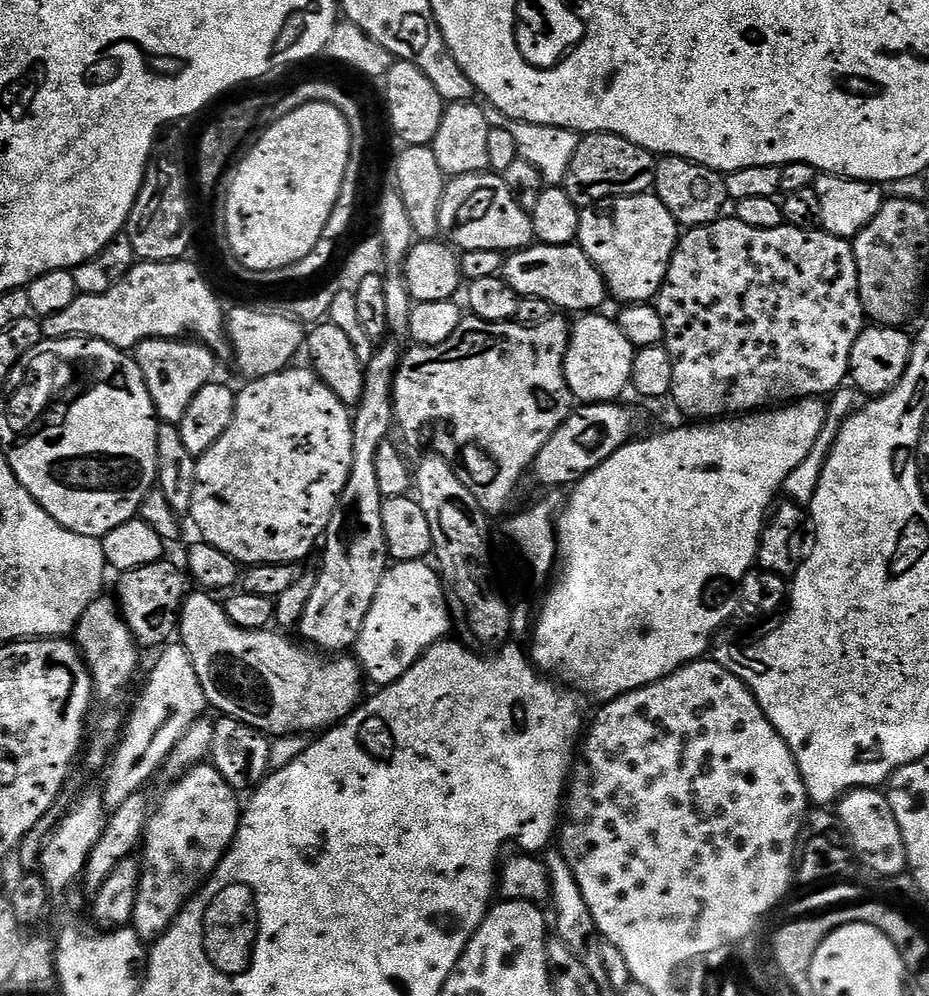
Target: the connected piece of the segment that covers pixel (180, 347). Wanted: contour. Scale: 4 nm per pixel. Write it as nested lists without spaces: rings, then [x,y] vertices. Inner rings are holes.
[[[188,338],[179,340],[147,340],[134,350],[134,359],[146,378],[146,386],[152,395],[157,417],[165,424],[179,425],[186,415],[194,394],[202,386],[213,383],[216,372],[217,353],[199,342]]]

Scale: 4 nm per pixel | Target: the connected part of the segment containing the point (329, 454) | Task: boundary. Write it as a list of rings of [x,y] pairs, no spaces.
[[[289,366],[283,372],[270,374],[261,380],[249,380],[239,389],[234,410],[234,422],[230,422],[230,430],[206,450],[206,454],[199,457],[196,462],[196,485],[194,486],[194,502],[190,520],[196,523],[196,528],[201,532],[203,543],[222,550],[231,560],[241,566],[253,564],[295,564],[304,562],[312,552],[312,547],[317,547],[318,541],[323,537],[330,518],[334,514],[336,504],[340,501],[342,490],[350,478],[352,465],[352,451],[354,450],[354,434],[352,433],[353,413],[345,401],[338,398],[336,391],[329,386],[327,380],[311,367],[296,368]]]

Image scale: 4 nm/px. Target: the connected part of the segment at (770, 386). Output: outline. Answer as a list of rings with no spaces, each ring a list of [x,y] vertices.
[[[721,218],[715,220],[713,224],[700,224],[697,228],[689,228],[681,235],[680,240],[676,243],[674,254],[670,258],[670,266],[668,273],[664,279],[664,284],[660,288],[659,294],[654,301],[654,307],[658,310],[658,314],[662,314],[662,322],[664,323],[664,342],[668,353],[672,355],[674,362],[674,382],[672,383],[671,399],[676,399],[676,404],[691,419],[696,422],[715,422],[721,418],[736,418],[741,414],[751,414],[761,410],[767,410],[777,406],[787,406],[798,400],[807,400],[809,398],[827,397],[827,392],[832,392],[840,383],[849,379],[848,363],[850,362],[850,350],[854,350],[854,342],[858,338],[858,334],[866,326],[866,317],[864,315],[864,307],[862,306],[862,298],[860,297],[860,287],[858,286],[858,266],[856,265],[856,255],[849,241],[832,236],[829,232],[823,230],[813,230],[810,228],[792,228],[788,224],[783,223],[778,228],[770,230],[762,230],[758,226],[746,226],[746,222],[735,218]]]

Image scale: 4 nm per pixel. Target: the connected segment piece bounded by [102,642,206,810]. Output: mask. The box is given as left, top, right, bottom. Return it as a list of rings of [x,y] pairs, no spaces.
[[[172,642],[163,649],[164,652],[156,660],[152,673],[148,676],[148,685],[140,698],[136,709],[126,722],[126,731],[120,738],[107,769],[108,781],[104,784],[102,799],[105,809],[115,810],[136,792],[145,787],[144,783],[152,775],[163,769],[170,750],[186,734],[186,730],[205,715],[206,701],[202,682],[198,682],[198,674],[194,674],[194,662],[184,645]]]

